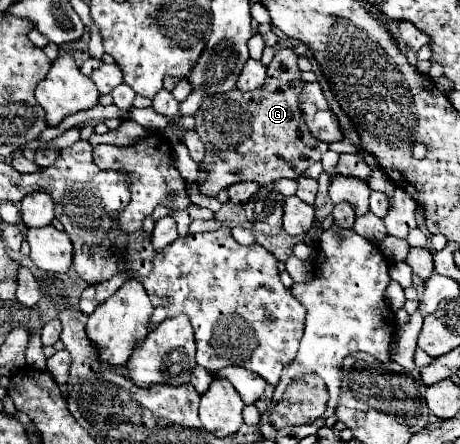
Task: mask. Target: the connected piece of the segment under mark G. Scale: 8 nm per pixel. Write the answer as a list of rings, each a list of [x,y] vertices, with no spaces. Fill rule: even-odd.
[[[279,49],[269,63],[265,83],[255,91],[227,91],[225,95],[203,97],[195,113],[195,131],[205,143],[205,159],[199,165],[197,185],[205,195],[217,195],[221,189],[239,181],[255,181],[259,185],[275,179],[297,179],[309,165],[321,161],[329,149],[321,139],[313,139],[299,109],[299,95],[305,87],[297,53]]]

